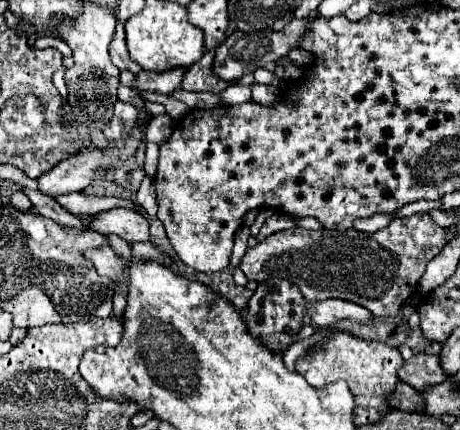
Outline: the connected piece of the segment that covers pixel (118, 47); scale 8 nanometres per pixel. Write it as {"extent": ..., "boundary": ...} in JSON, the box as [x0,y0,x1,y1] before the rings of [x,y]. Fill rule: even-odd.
{"extent":[111,22,141,74],"boundary":[[[117,22],[117,28],[115,28],[115,38],[111,42],[111,62],[119,68],[119,70],[129,70],[133,74],[139,74],[141,68],[137,62],[133,62],[129,58],[129,50],[127,50],[127,44],[125,44],[125,28],[121,22]]]}

